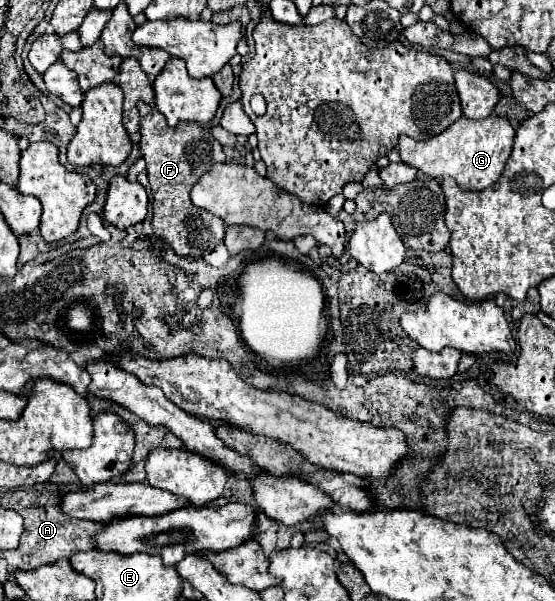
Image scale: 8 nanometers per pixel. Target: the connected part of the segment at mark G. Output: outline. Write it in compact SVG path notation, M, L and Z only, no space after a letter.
M490 115L480 121L470 121L462 117L456 123L452 123L446 131L442 131L438 137L432 137L428 141L416 141L408 135L402 135L398 139L398 151L406 165L420 169L428 177L442 179L450 175L460 185L460 189L482 191L502 175L502 169L514 145L514 135L514 127L504 117Z

